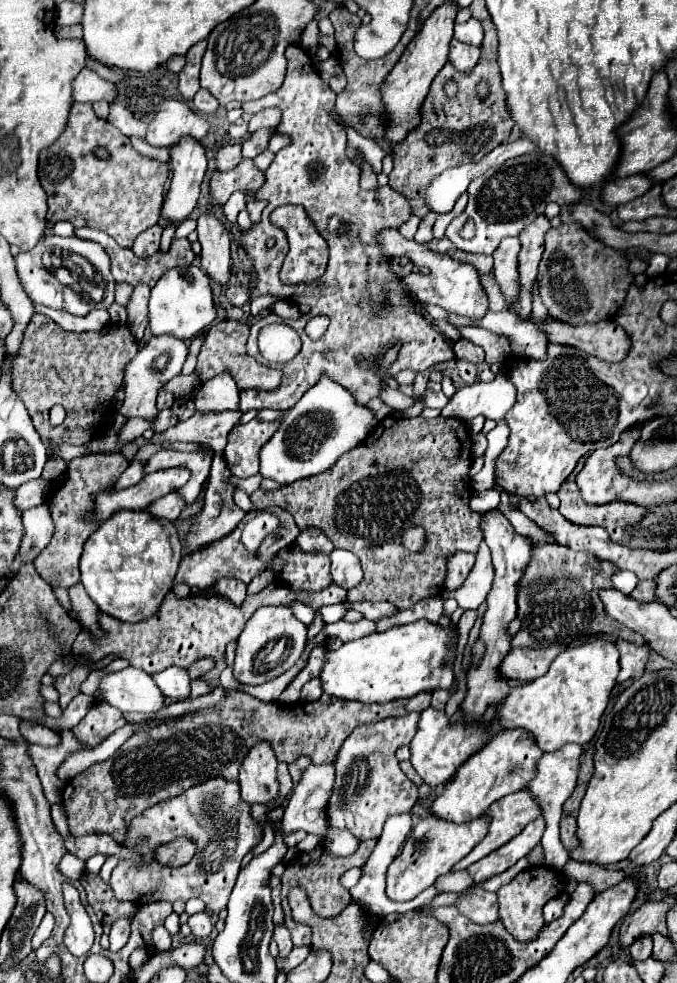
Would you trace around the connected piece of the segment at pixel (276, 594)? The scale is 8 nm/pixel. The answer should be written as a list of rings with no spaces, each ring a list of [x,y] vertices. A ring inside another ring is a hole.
[[[272,583],[266,589],[262,589],[256,595],[248,595],[242,603],[242,607],[236,607],[230,599],[226,597],[202,597],[202,595],[190,595],[186,599],[178,599],[174,593],[168,593],[158,611],[140,623],[124,623],[118,621],[110,615],[100,615],[100,627],[106,631],[104,639],[92,639],[90,631],[84,629],[76,641],[74,641],[74,651],[86,651],[94,661],[100,661],[106,655],[116,655],[122,659],[128,659],[132,667],[138,667],[146,671],[148,675],[154,675],[158,671],[164,671],[172,665],[188,669],[194,661],[202,657],[214,657],[220,661],[224,657],[226,645],[242,633],[242,627],[246,621],[254,615],[258,607],[264,605],[288,605],[294,601],[300,601],[314,611],[320,609],[322,605],[332,605],[332,603],[342,603],[346,599],[346,589],[340,585],[332,583],[330,587],[322,591],[294,591],[288,589],[286,585]]]

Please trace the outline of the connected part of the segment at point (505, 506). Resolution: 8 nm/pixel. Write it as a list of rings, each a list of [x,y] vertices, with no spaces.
[[[502,490],[500,495],[500,505],[498,505],[498,509],[506,515],[506,519],[516,527],[516,531],[520,533],[520,535],[528,535],[528,537],[532,537],[532,539],[536,539],[536,541],[554,541],[554,537],[550,535],[550,533],[546,533],[546,531],[542,531],[536,523],[532,523],[524,513],[520,513],[516,507],[512,507],[512,501],[510,501],[510,497],[508,497],[508,493]]]

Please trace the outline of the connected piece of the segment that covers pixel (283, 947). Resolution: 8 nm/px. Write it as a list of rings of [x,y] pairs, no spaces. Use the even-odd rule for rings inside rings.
[[[275,925],[272,939],[278,945],[279,957],[286,958],[294,947],[288,929],[285,926]]]

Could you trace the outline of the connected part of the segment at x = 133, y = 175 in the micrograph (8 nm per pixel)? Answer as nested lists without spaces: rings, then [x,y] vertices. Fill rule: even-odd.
[[[76,103],[64,133],[46,151],[40,151],[38,177],[48,193],[46,219],[50,225],[68,221],[74,229],[94,227],[114,237],[120,247],[132,247],[134,239],[160,219],[168,163],[140,155],[126,135],[94,115],[90,103]]]

